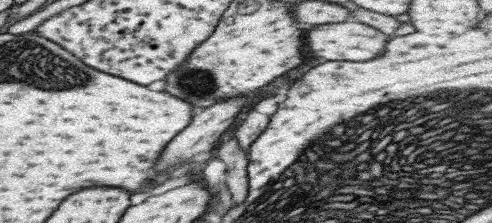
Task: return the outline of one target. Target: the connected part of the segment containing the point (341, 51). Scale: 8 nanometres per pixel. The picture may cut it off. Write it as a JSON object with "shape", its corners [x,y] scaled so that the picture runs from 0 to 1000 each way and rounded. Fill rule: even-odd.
{"shape":[[[683,99],[638,117],[618,152],[618,197],[638,251],[659,269],[740,278],[764,260],[785,197],[785,161],[728,99]]]}

